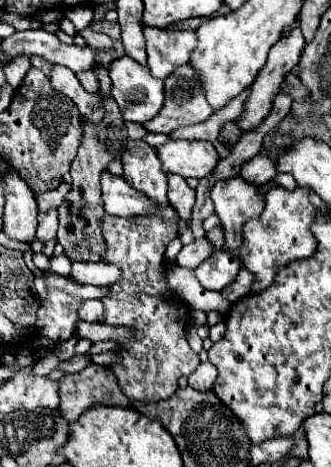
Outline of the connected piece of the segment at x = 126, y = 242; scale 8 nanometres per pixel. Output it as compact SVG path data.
M103 217L103 237L107 241L107 263L117 265L123 277L111 285L111 297L103 299L109 325L127 325L135 329L133 339L119 341L123 351L119 351L119 361L111 365L115 371L123 393L131 401L155 403L171 397L179 385L179 377L191 375L199 361L199 355L191 351L185 339L185 327L189 325L191 309L181 303L181 299L163 285L165 271L165 247L177 237L177 229L165 223L161 217Z

